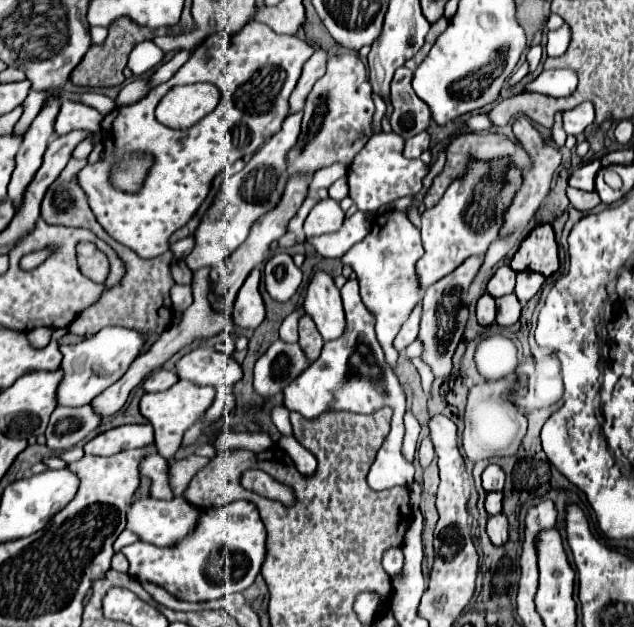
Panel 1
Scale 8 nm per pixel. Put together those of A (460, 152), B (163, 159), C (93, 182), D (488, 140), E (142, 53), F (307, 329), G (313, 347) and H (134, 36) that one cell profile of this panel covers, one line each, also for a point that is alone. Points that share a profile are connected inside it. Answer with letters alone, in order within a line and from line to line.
A D
B C
E
F G
H

